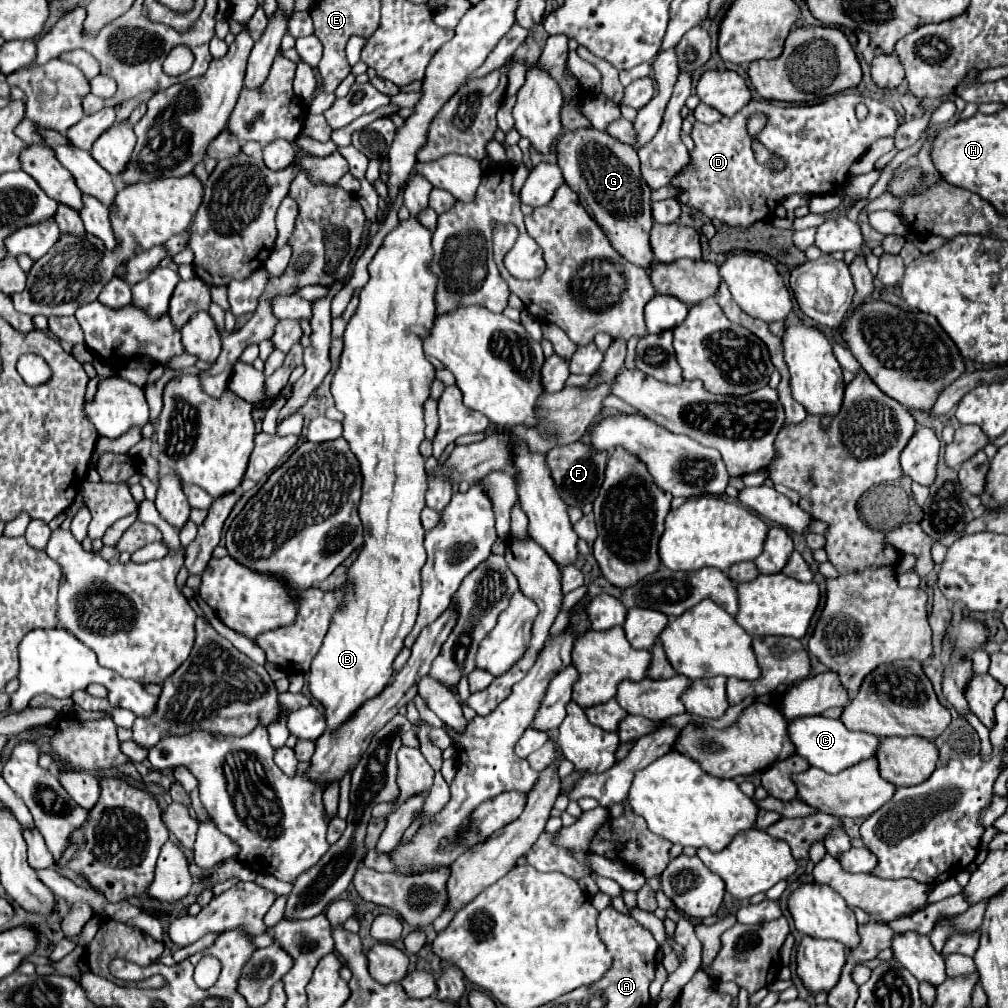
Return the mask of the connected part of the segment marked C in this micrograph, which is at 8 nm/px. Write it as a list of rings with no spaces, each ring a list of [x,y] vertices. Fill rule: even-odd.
[[[804,716],[804,718],[794,718],[786,726],[790,742],[794,744],[794,750],[798,756],[806,758],[810,766],[820,768],[828,774],[838,774],[844,768],[864,760],[872,758],[878,748],[878,738],[866,732],[852,732],[848,730],[840,720],[832,720],[826,716]]]

